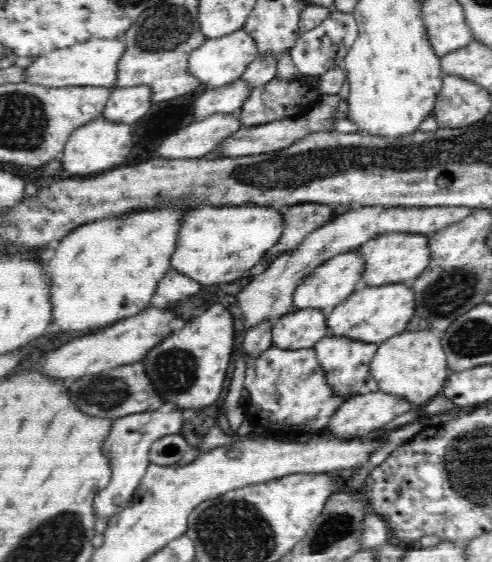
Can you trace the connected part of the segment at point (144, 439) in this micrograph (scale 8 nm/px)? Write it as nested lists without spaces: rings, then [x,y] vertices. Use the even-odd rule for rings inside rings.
[[[164,402],[162,407],[156,409],[156,411],[133,413],[128,417],[121,417],[114,421],[114,425],[110,429],[110,435],[104,441],[104,453],[110,459],[112,477],[108,487],[101,489],[100,493],[97,493],[98,497],[93,499],[97,519],[109,519],[130,504],[136,488],[140,485],[140,481],[146,475],[148,465],[150,465],[151,445],[165,435],[180,434],[183,424],[182,414],[184,414],[184,410]]]

